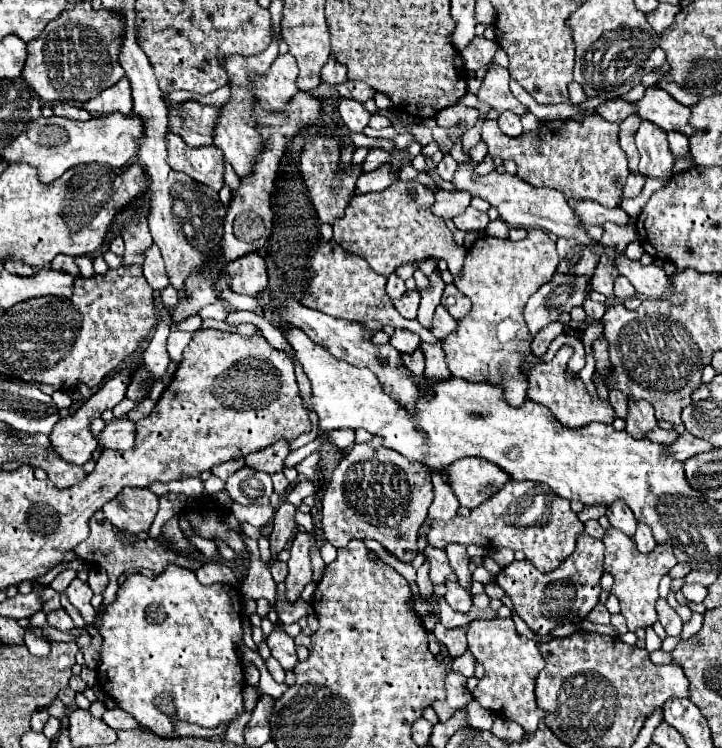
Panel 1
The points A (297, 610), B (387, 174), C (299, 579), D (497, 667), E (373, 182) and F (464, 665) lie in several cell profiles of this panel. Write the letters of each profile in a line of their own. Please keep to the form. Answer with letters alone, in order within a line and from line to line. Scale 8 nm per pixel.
A
B E
C
D
F

